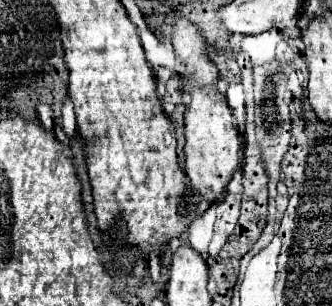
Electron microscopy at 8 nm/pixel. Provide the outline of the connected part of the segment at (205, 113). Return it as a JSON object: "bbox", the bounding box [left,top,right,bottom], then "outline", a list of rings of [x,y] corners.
{"bbox":[163,17,241,201],"outline":[[[177,17],[173,25],[163,25],[163,35],[173,41],[175,57],[187,67],[187,75],[181,77],[183,91],[191,93],[191,105],[185,111],[185,173],[205,201],[223,201],[227,185],[239,169],[241,141],[233,127],[231,109],[227,101],[223,101],[225,95],[217,89],[217,67],[207,57],[205,39],[189,19]]]}

